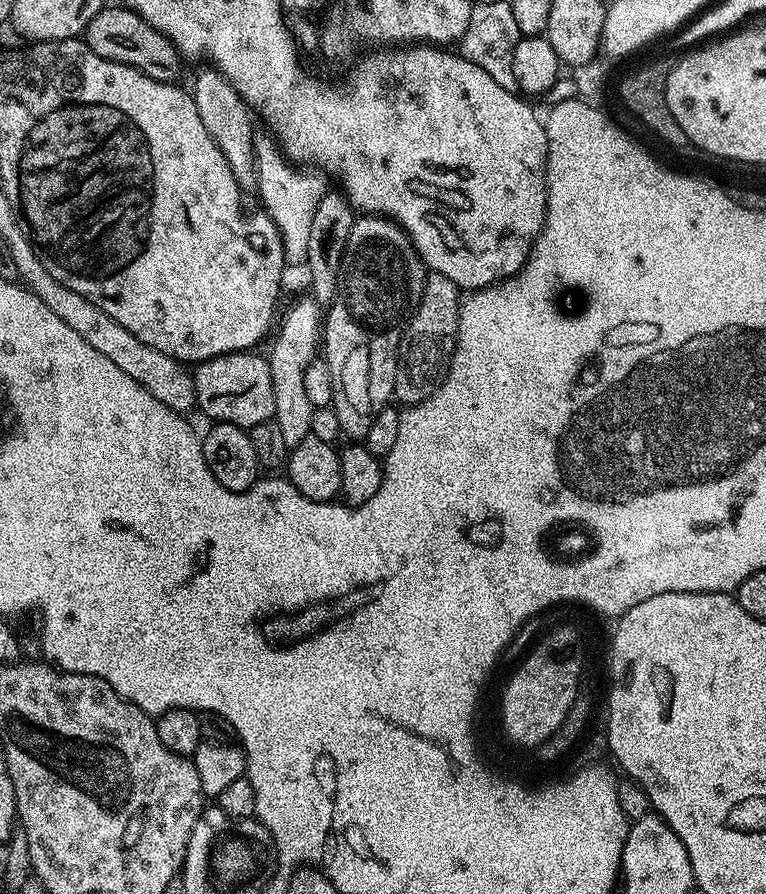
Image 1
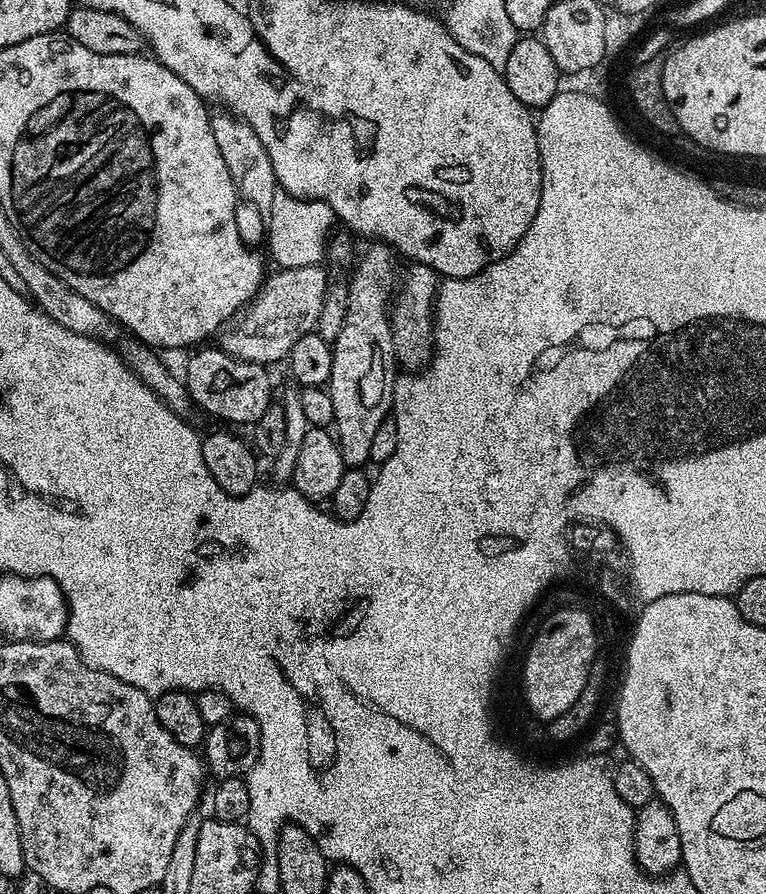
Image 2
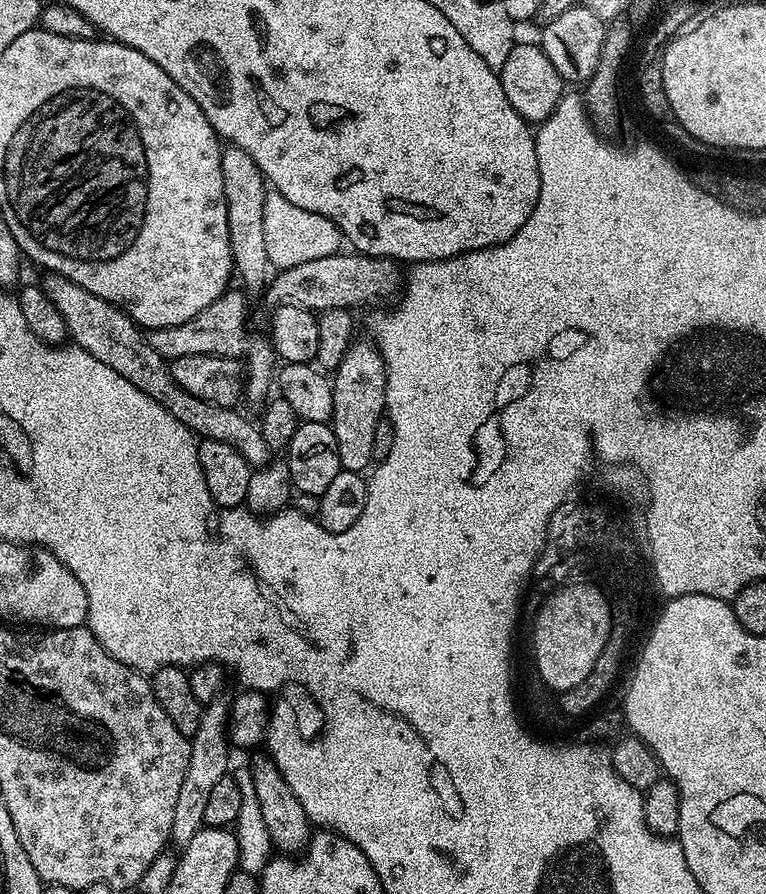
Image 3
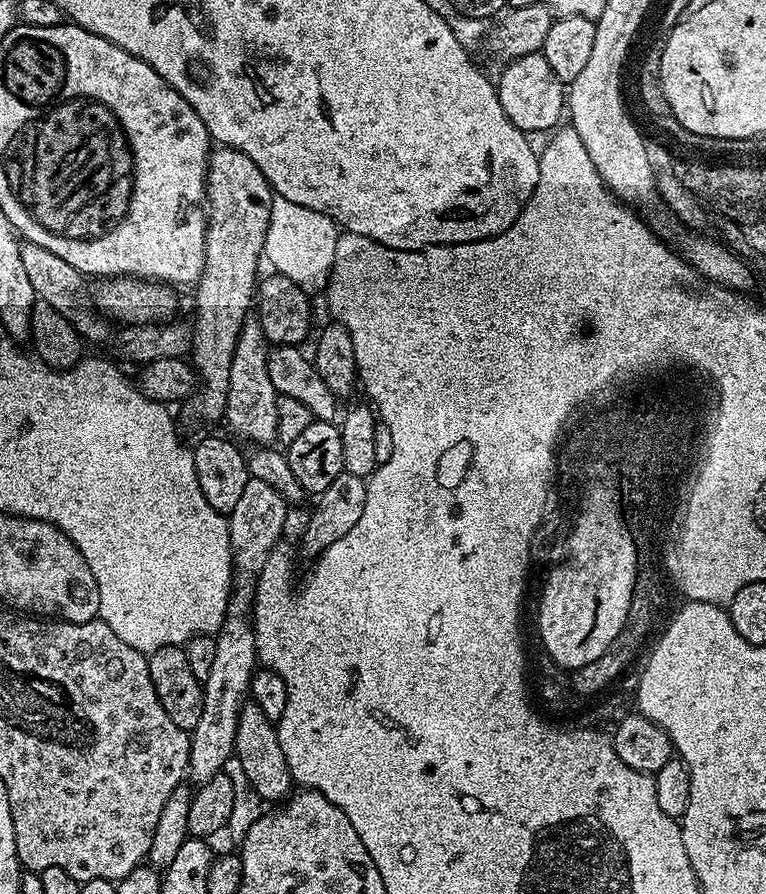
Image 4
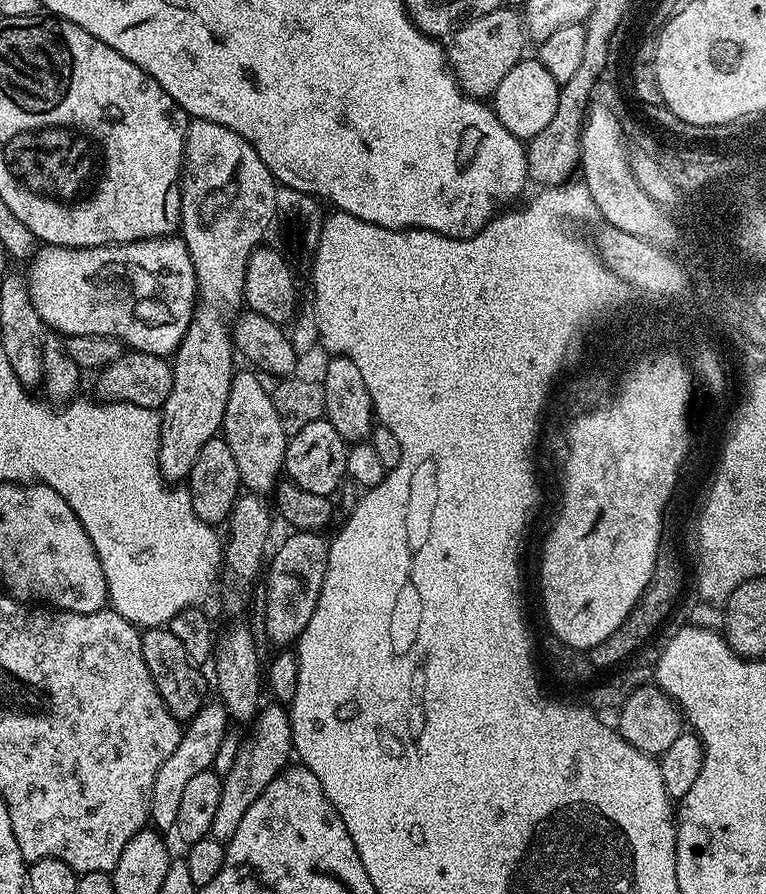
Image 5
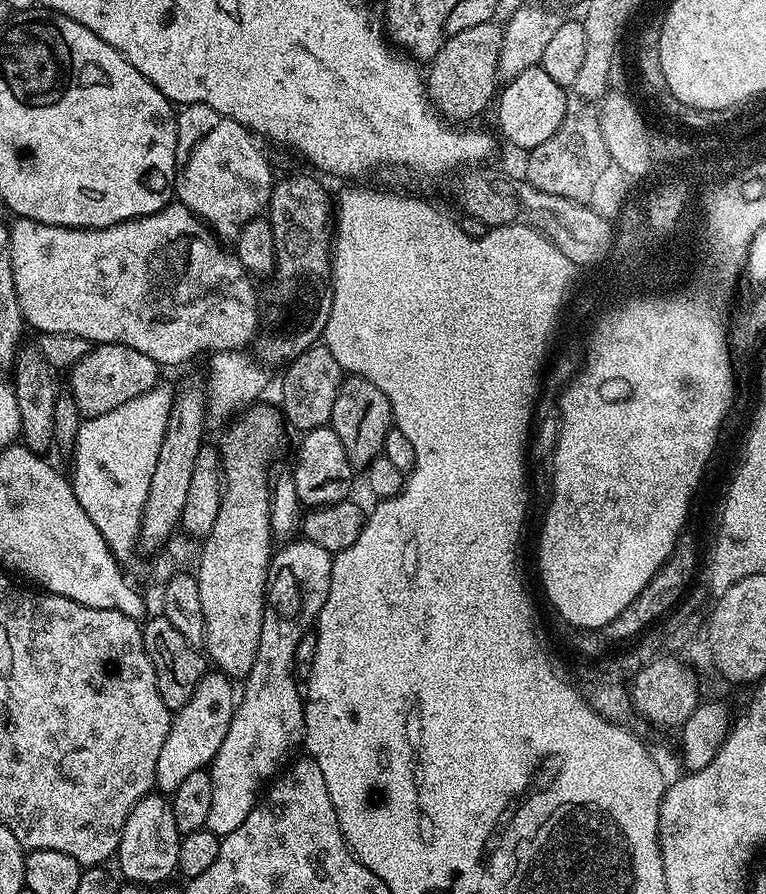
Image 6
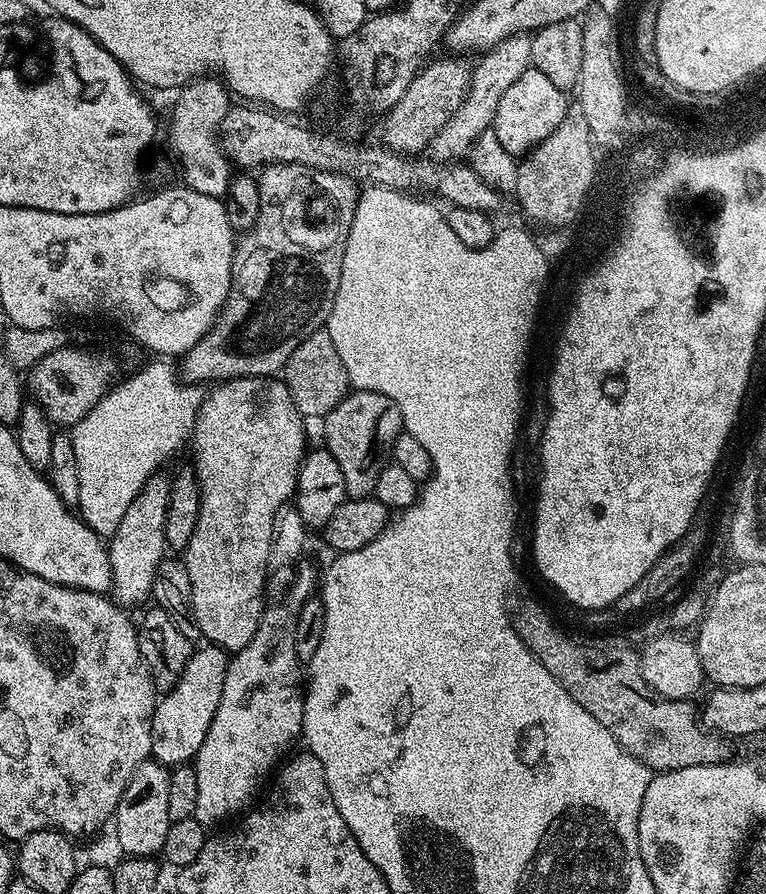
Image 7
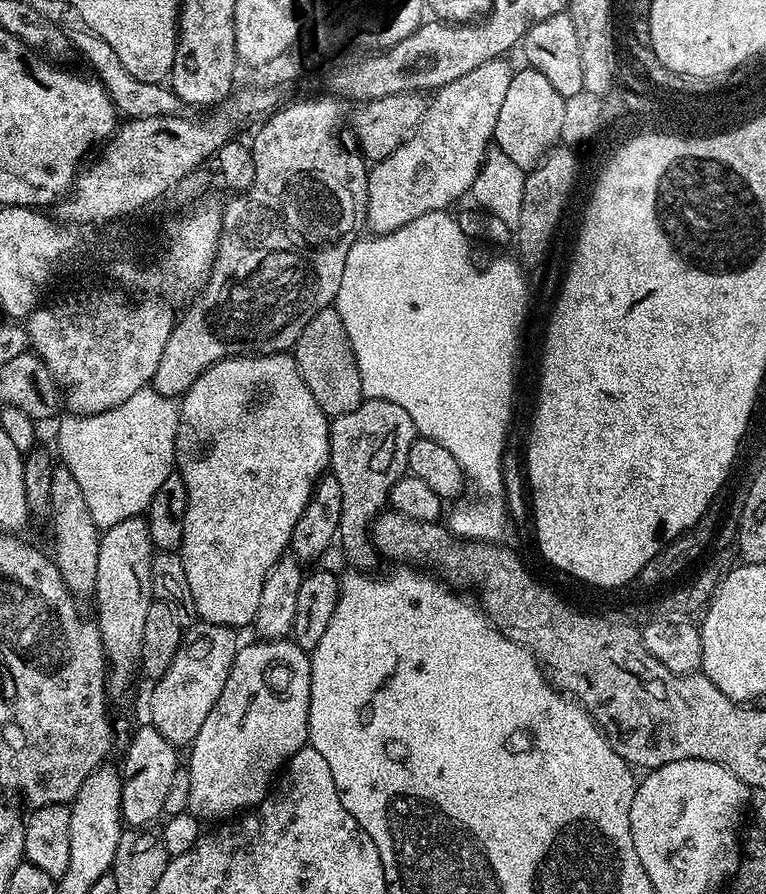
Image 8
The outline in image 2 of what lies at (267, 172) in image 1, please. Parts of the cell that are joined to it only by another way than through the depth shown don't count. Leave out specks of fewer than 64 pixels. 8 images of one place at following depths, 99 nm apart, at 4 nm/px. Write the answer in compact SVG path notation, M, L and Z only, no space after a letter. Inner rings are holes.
M277 190L274 206L270 206L268 217L268 252L277 269L297 268L303 264L318 264L325 259L330 237L337 223L334 210L324 200L299 200L286 191Z

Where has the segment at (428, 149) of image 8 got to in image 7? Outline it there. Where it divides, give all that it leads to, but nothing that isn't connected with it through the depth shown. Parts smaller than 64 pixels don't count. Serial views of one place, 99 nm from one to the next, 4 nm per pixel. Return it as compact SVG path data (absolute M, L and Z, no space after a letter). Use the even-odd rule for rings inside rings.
M524 34L511 36L500 42L497 47L489 49L479 60L480 64L477 63L473 67L471 90L467 98L464 99L459 111L451 116L443 130L432 139L430 152L437 161L456 162L463 159L477 137L491 128L506 90L531 67L532 39Z

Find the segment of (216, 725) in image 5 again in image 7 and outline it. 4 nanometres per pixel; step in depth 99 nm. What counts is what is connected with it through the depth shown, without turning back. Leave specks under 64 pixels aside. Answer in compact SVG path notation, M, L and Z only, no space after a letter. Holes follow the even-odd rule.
M205 643L203 647L193 651L176 685L157 699L152 715L152 756L158 764L175 766L195 761L202 742L206 742L206 732L214 722L230 656L215 644Z

